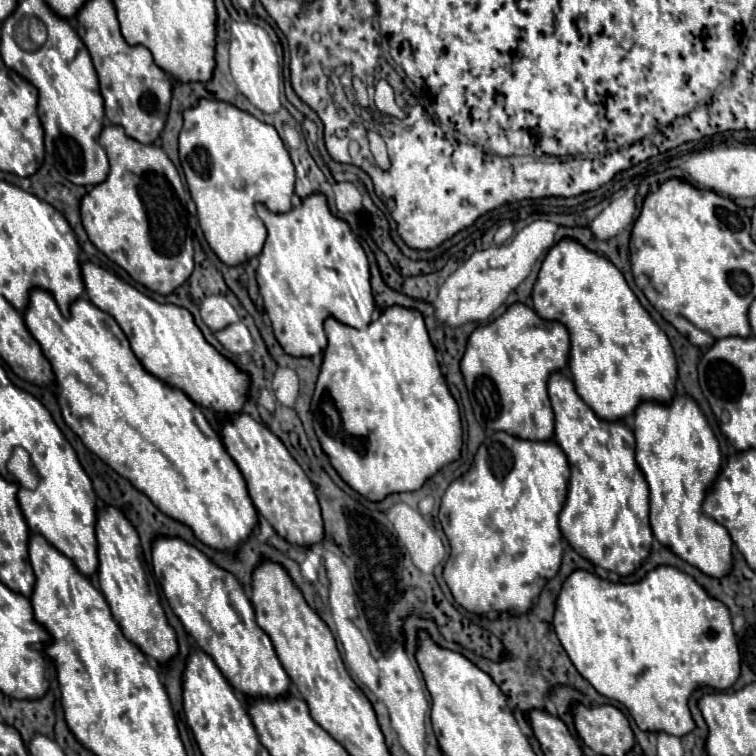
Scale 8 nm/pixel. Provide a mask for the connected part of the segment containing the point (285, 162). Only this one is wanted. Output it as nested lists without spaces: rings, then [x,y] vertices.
[[[199,98],[199,102],[183,112],[183,128],[179,134],[179,160],[191,198],[197,206],[199,226],[211,250],[229,266],[243,264],[257,256],[265,244],[265,224],[255,212],[255,204],[265,204],[271,212],[289,212],[295,186],[295,168],[283,146],[277,130],[237,106],[213,98]]]

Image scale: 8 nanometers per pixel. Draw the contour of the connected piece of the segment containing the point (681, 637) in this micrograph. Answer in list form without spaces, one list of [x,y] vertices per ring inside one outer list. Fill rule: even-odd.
[[[657,566],[655,570],[647,572],[645,578],[641,578],[639,582],[633,582],[633,584],[623,584],[623,582],[611,582],[611,580],[603,580],[599,578],[597,574],[591,574],[587,570],[575,570],[561,586],[561,592],[557,596],[557,602],[555,602],[555,618],[553,618],[553,626],[555,626],[555,634],[559,638],[559,642],[563,644],[565,652],[569,654],[573,666],[577,668],[577,672],[603,696],[611,698],[611,700],[617,700],[621,702],[629,714],[633,716],[633,720],[637,722],[637,726],[641,730],[649,730],[649,732],[667,732],[667,734],[673,734],[673,736],[683,736],[687,732],[691,732],[695,728],[693,720],[691,720],[691,714],[689,714],[689,708],[687,708],[687,700],[691,696],[691,692],[697,688],[697,686],[713,686],[717,690],[725,690],[729,686],[733,686],[733,682],[739,678],[739,648],[737,648],[737,640],[735,640],[735,632],[733,632],[733,626],[731,626],[731,614],[727,610],[725,604],[721,604],[717,598],[709,596],[705,592],[705,588],[701,588],[701,584],[697,584],[693,580],[693,576],[673,568],[673,566]]]

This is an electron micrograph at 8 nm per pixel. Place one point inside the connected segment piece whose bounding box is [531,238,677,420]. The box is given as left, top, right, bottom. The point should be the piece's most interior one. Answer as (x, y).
(619, 356)

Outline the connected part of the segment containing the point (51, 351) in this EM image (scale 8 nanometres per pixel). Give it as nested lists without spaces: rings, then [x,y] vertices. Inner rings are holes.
[[[41,288],[29,292],[29,304],[23,312],[27,330],[39,342],[43,356],[53,368],[57,402],[65,424],[93,454],[117,474],[125,476],[137,490],[145,492],[161,512],[189,524],[201,542],[211,548],[233,548],[233,544],[241,544],[241,540],[253,532],[259,514],[247,494],[237,464],[223,448],[219,434],[209,424],[203,410],[185,392],[145,370],[113,316],[85,298],[77,298],[69,306],[69,312],[69,318],[65,318],[51,292]]]

